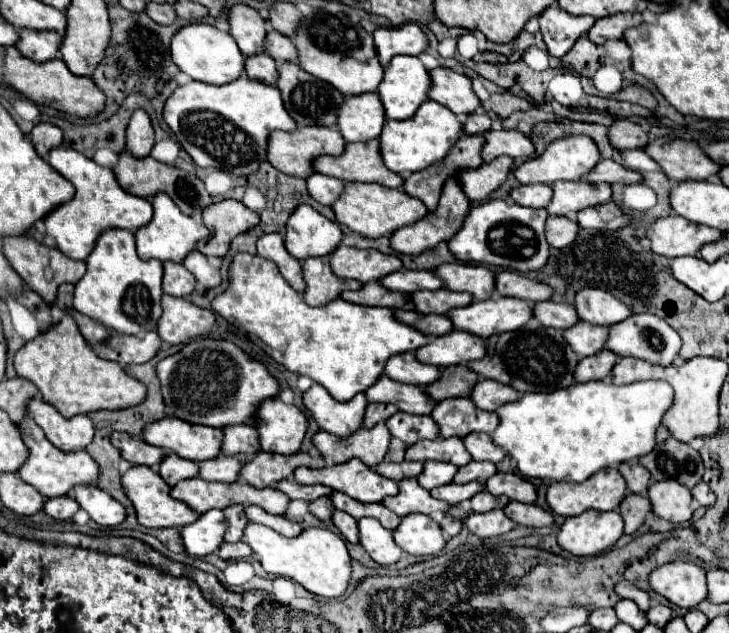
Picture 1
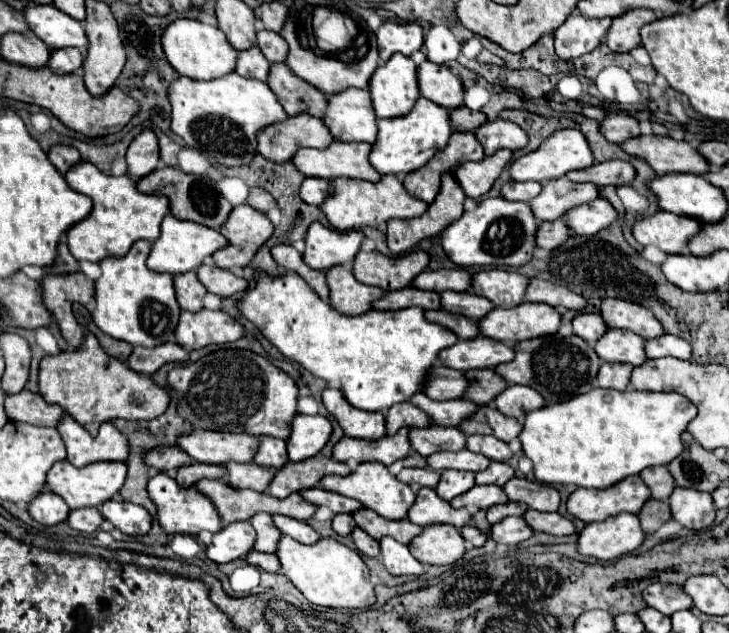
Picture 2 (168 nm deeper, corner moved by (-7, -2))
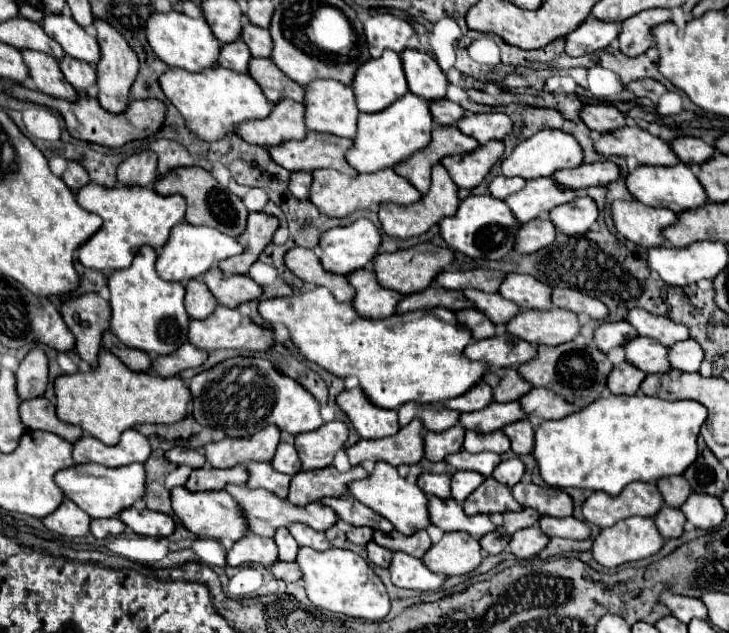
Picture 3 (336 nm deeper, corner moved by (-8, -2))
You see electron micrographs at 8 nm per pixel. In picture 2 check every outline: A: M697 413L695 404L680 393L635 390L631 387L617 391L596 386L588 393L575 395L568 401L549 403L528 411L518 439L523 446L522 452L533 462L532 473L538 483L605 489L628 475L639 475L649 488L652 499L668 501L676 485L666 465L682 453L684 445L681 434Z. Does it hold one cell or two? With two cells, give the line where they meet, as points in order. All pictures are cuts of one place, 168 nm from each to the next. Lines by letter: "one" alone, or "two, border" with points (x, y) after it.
A: two, border (665, 466), (661, 464), (648, 466), (638, 474)

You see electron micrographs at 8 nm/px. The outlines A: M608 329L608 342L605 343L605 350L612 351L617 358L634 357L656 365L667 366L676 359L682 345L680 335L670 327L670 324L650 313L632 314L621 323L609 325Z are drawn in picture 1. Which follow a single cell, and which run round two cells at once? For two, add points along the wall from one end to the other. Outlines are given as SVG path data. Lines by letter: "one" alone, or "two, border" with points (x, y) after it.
A: one

